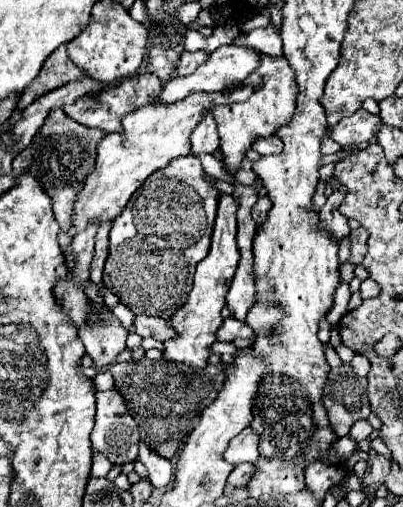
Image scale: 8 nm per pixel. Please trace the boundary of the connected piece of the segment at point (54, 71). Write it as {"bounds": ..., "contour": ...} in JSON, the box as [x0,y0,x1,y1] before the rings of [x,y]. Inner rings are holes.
{"bounds":[19,46,85,108],"contour":[[[59,46],[43,64],[39,76],[23,90],[23,96],[19,96],[19,108],[27,108],[35,98],[39,98],[41,94],[59,88],[61,84],[75,80],[79,76],[83,76],[85,72],[71,62],[71,58],[65,52],[65,46]]]}

